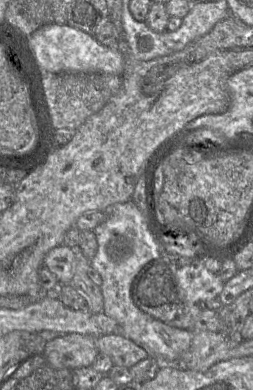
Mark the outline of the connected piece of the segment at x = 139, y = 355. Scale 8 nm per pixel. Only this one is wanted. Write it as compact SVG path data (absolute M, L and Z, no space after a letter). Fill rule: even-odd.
M120 333L101 335L96 338L100 353L108 355L114 365L131 368L150 356L149 352Z

